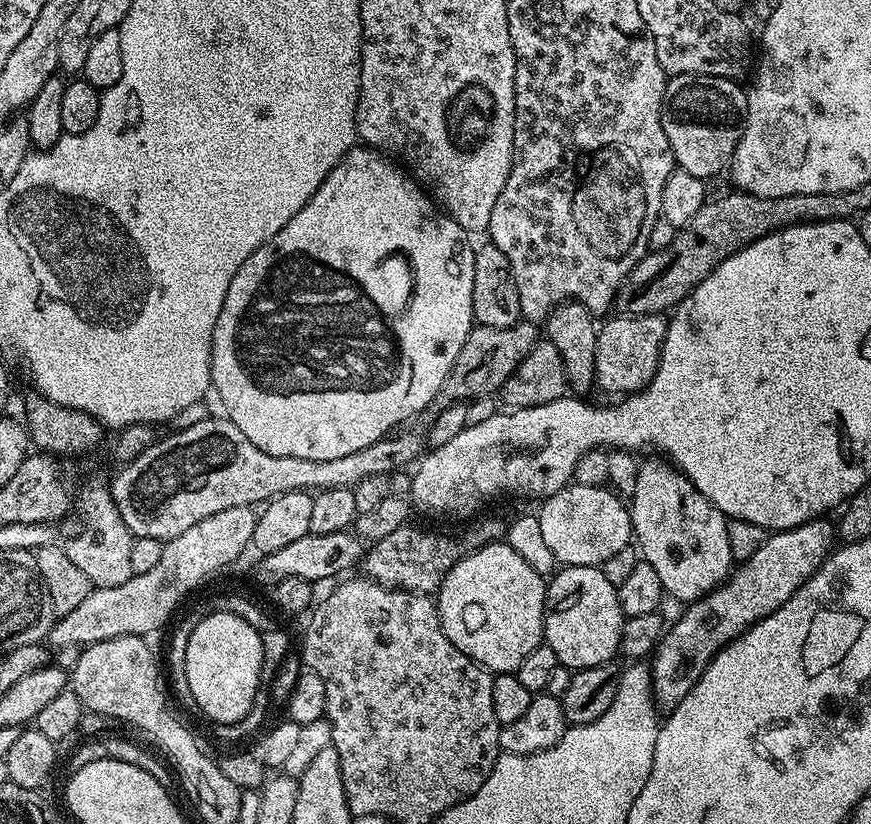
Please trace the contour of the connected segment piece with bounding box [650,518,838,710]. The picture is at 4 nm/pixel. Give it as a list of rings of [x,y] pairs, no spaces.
[[[817,518],[806,522],[797,528],[785,532],[772,532],[762,547],[750,558],[737,563],[723,584],[707,592],[699,600],[691,601],[688,608],[676,621],[671,621],[670,627],[661,637],[655,651],[650,656],[650,671],[652,674],[652,699],[660,710],[676,708],[694,690],[698,678],[706,670],[706,666],[732,640],[736,640],[748,628],[753,628],[759,620],[765,620],[783,606],[797,590],[807,582],[815,572],[824,565],[824,561],[832,555],[838,537],[833,521],[828,518]]]

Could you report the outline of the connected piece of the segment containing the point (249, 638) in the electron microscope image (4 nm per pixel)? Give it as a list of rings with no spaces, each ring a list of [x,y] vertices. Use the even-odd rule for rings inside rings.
[[[209,611],[194,628],[190,640],[183,642],[184,680],[188,683],[188,692],[192,700],[213,720],[213,725],[234,724],[239,722],[250,710],[254,702],[255,691],[261,686],[263,673],[262,632],[250,626],[249,622],[238,614]]]

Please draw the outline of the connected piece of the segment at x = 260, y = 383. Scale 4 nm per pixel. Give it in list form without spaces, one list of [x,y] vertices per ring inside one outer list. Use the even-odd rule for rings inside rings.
[[[354,146],[336,163],[334,170],[330,170],[330,174],[324,179],[322,186],[318,186],[318,190],[309,198],[306,206],[302,206],[302,210],[298,210],[298,214],[294,214],[294,218],[290,218],[290,222],[286,222],[286,226],[282,226],[282,230],[278,230],[278,234],[274,234],[274,238],[266,241],[261,248],[256,248],[254,254],[250,254],[250,258],[246,258],[246,262],[242,262],[238,274],[234,274],[234,278],[230,282],[230,290],[226,290],[226,302],[222,302],[222,314],[218,314],[218,322],[212,331],[212,388],[214,396],[216,392],[221,406],[224,407],[223,415],[231,420],[234,426],[238,426],[238,430],[242,430],[242,434],[246,434],[246,438],[250,438],[250,442],[254,442],[254,446],[258,446],[263,452],[269,452],[275,456],[310,458],[311,460],[346,458],[346,454],[354,454],[354,450],[362,450],[374,442],[383,440],[393,431],[391,428],[395,424],[400,424],[403,420],[410,419],[411,416],[413,419],[431,402],[434,394],[438,394],[446,374],[450,374],[450,370],[454,366],[454,358],[458,358],[458,350],[462,350],[462,342],[466,342],[466,338],[474,327],[472,295],[474,294],[474,258],[476,254],[474,244],[468,240],[471,240],[469,233],[465,232],[462,226],[458,226],[458,222],[454,222],[447,212],[437,207],[431,195],[421,188],[399,163],[393,162],[385,153],[378,152],[374,148]]]

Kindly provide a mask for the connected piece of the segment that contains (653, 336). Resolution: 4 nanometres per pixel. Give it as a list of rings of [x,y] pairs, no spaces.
[[[613,315],[613,320],[599,325],[596,334],[596,353],[594,366],[596,367],[595,387],[604,392],[624,392],[620,394],[635,394],[640,392],[654,378],[660,361],[660,351],[664,345],[668,330],[667,319],[663,315],[654,316],[621,316]]]

